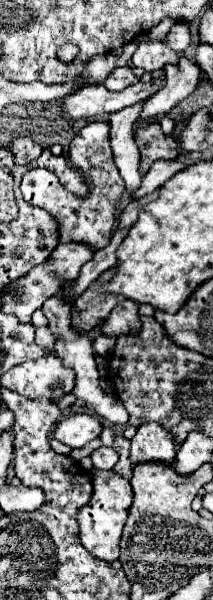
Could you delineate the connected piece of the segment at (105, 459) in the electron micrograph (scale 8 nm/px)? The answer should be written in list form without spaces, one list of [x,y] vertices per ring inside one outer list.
[[[100,447],[90,455],[90,459],[96,469],[112,469],[118,461],[118,453],[112,447]]]

